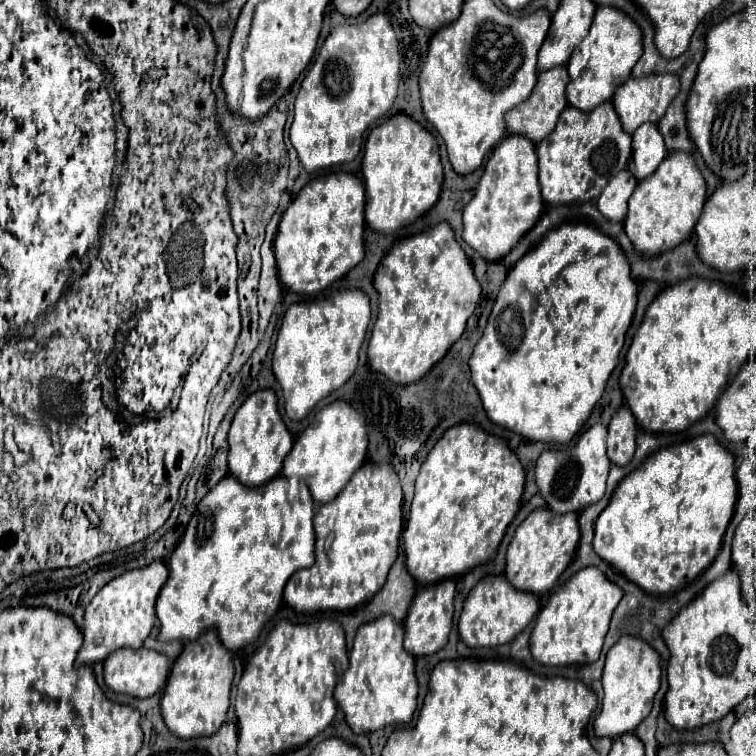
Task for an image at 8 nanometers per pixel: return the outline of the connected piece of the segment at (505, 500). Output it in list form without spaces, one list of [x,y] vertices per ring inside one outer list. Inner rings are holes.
[[[468,422],[448,428],[422,464],[422,470],[416,478],[416,494],[408,514],[408,524],[402,534],[406,548],[406,568],[412,578],[422,584],[432,584],[444,578],[460,576],[470,568],[488,562],[496,554],[506,526],[518,512],[524,482],[524,468],[505,440],[495,436],[488,438],[480,426]]]

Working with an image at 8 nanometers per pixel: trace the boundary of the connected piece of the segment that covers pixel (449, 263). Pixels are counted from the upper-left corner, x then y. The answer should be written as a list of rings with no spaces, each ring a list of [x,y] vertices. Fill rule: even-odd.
[[[440,222],[434,228],[404,238],[392,246],[392,250],[382,258],[376,274],[374,288],[378,290],[378,318],[372,328],[368,344],[370,368],[382,372],[392,382],[416,382],[448,352],[448,348],[462,336],[466,320],[472,316],[480,300],[480,284],[474,276],[472,264],[466,252],[458,246],[454,230],[448,222]]]

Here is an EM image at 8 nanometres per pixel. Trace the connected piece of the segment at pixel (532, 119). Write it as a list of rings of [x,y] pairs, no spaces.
[[[554,66],[550,70],[544,70],[538,74],[538,84],[534,86],[530,98],[526,102],[522,102],[520,106],[514,106],[508,114],[506,114],[506,126],[510,134],[524,134],[528,136],[532,142],[540,142],[544,140],[556,126],[560,112],[568,106],[566,100],[566,86],[568,86],[570,78],[564,66]]]

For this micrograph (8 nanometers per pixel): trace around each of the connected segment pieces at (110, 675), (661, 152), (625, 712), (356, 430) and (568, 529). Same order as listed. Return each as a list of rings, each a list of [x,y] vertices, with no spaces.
[[[120,648],[104,660],[104,680],[106,680],[106,684],[114,692],[130,694],[130,696],[136,696],[136,698],[148,698],[148,696],[156,694],[160,688],[164,688],[168,672],[170,672],[168,658],[164,654],[160,654],[156,650],[148,650],[148,648],[140,648],[140,650]]]
[[[644,122],[634,134],[632,134],[632,160],[630,160],[630,170],[636,174],[638,180],[646,178],[652,174],[664,156],[668,154],[664,136],[658,130],[658,124],[654,122]]]
[[[624,634],[606,654],[604,666],[604,700],[602,710],[594,720],[596,736],[618,738],[620,734],[634,732],[636,726],[650,714],[652,700],[660,688],[660,656],[638,636]]]
[[[336,400],[336,402],[328,404],[328,406],[324,406],[324,408],[316,414],[314,422],[294,440],[294,446],[292,446],[290,454],[288,454],[286,460],[284,460],[282,474],[284,474],[286,478],[298,476],[298,478],[302,478],[302,480],[308,484],[308,488],[310,488],[310,492],[312,492],[312,498],[314,498],[316,511],[316,506],[330,502],[332,498],[336,498],[336,494],[340,494],[340,490],[344,490],[344,486],[350,482],[352,474],[364,464],[366,452],[368,452],[368,432],[366,432],[364,416],[362,416],[358,410],[354,410],[348,402]]]
[[[536,508],[530,516],[516,528],[516,534],[506,552],[506,572],[504,576],[518,590],[528,590],[532,594],[548,592],[558,576],[572,562],[576,546],[580,540],[578,514],[556,514],[548,508]]]

